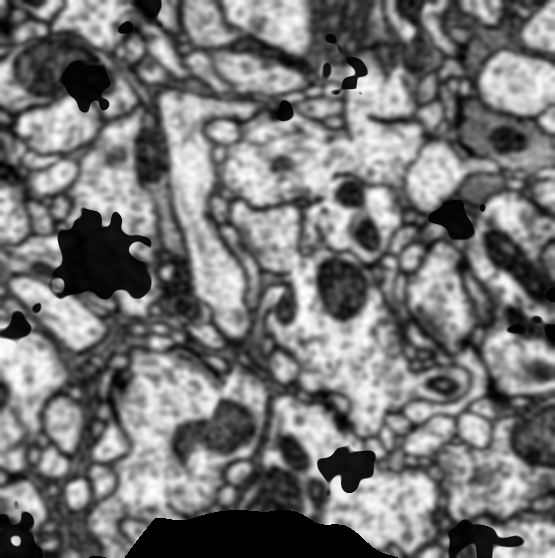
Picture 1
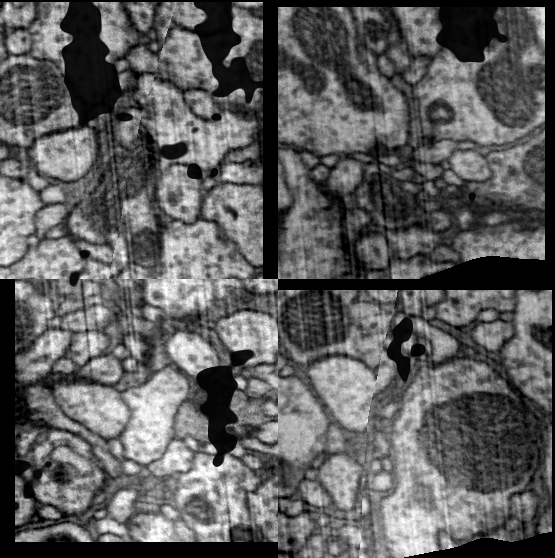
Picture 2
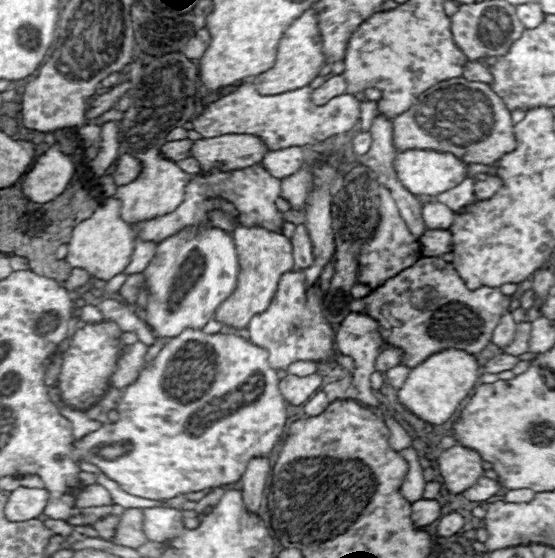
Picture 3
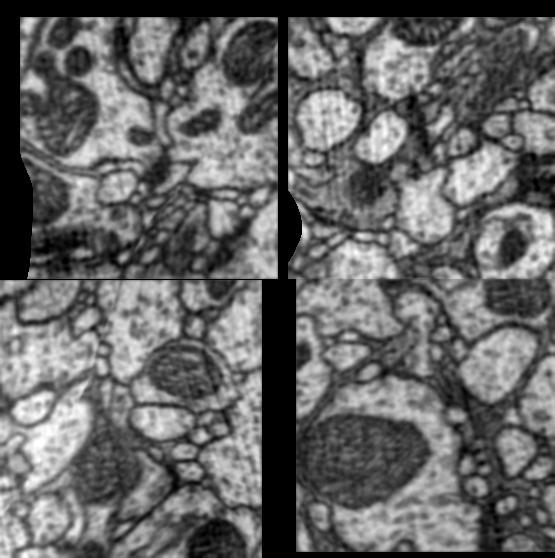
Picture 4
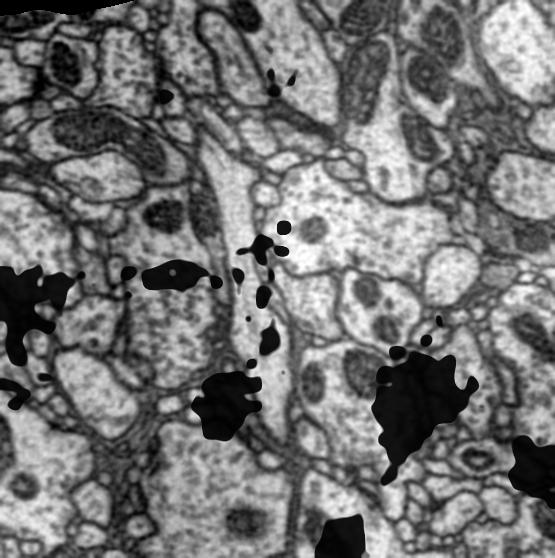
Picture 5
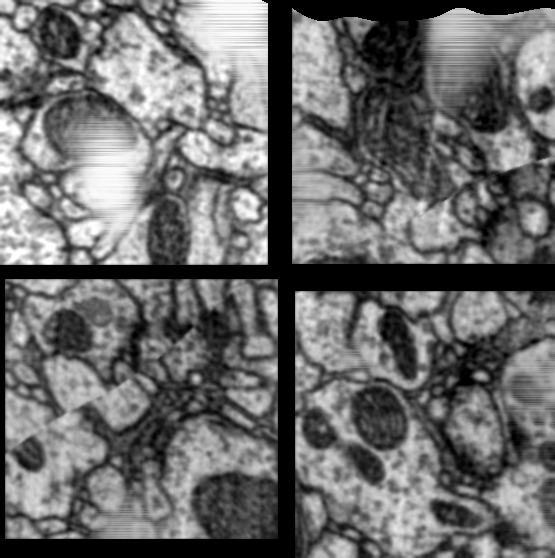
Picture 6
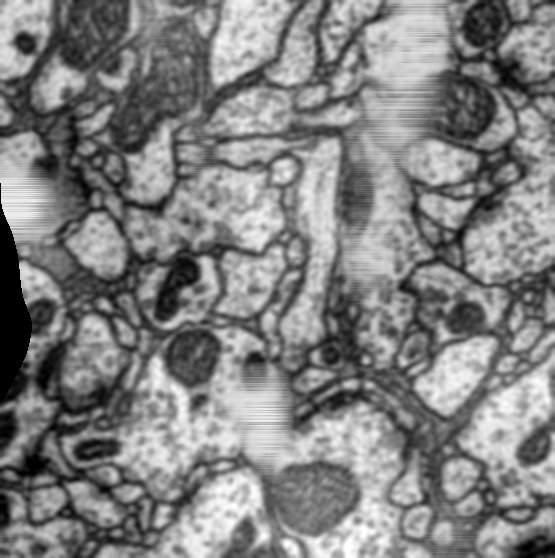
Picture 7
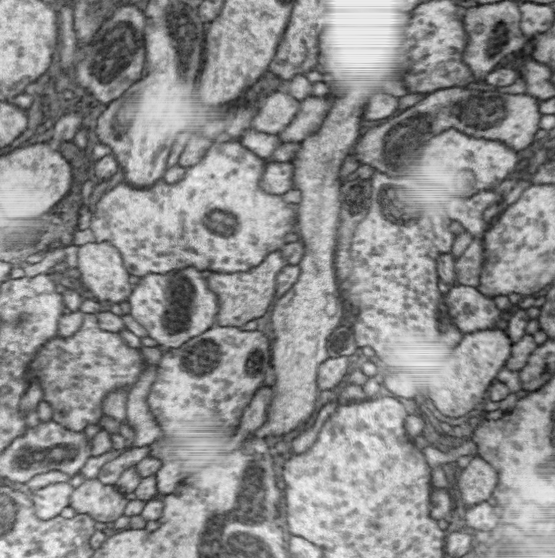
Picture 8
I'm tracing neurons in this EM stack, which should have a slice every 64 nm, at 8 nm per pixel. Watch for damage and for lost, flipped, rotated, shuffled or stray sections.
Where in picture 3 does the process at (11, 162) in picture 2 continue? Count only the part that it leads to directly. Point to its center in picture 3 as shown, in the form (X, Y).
(483, 190)

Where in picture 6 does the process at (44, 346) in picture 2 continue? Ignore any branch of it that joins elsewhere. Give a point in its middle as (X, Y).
(320, 186)

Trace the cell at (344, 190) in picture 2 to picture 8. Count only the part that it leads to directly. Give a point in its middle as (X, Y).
(152, 510)

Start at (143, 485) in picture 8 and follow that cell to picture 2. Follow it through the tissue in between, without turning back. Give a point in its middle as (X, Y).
(380, 195)

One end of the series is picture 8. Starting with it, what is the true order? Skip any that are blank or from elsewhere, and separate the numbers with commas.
8, 5, 1, 7, 6, 3, 4, 2

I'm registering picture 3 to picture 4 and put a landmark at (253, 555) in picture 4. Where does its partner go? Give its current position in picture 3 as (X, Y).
(497, 331)

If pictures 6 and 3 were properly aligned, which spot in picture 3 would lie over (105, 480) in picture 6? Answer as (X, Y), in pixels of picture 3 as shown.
(463, 459)

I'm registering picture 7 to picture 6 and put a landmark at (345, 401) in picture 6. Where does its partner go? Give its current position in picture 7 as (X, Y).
(227, 346)

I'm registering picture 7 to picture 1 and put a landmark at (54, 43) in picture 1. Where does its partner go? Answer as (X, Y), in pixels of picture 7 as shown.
(458, 84)

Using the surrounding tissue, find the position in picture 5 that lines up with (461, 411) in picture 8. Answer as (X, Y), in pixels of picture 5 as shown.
(101, 427)

